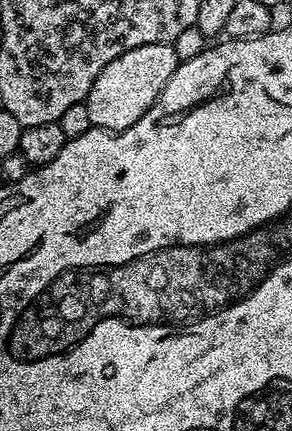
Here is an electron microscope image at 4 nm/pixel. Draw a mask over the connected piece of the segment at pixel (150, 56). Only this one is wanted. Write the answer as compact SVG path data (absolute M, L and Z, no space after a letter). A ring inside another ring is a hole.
M171 44L138 46L134 50L126 50L126 54L118 54L118 58L114 58L114 62L110 62L110 66L102 69L102 74L98 74L98 78L94 78L94 86L90 86L90 94L84 101L86 111L90 113L93 128L118 133L134 126L134 122L138 122L138 118L142 118L142 114L146 114L146 110L150 110L150 106L154 106L158 94L162 94L166 82L170 82L170 74L174 74L177 63Z

